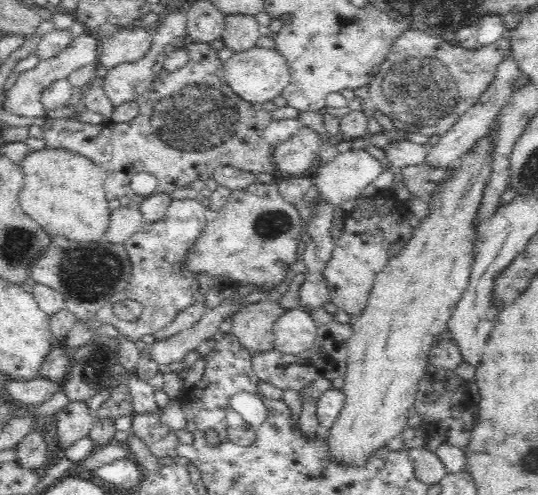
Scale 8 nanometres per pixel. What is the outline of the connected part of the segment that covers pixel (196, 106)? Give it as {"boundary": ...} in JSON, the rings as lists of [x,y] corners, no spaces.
{"boundary":[[[189,42],[185,49],[188,52],[187,64],[168,73],[165,78],[156,78],[147,92],[136,99],[140,107],[137,118],[125,123],[109,121],[105,124],[85,124],[77,118],[49,118],[42,127],[46,147],[62,147],[64,150],[74,151],[101,166],[107,173],[104,180],[107,200],[129,196],[139,204],[146,198],[135,194],[130,182],[134,174],[141,172],[156,176],[156,192],[168,195],[178,188],[189,187],[194,180],[205,181],[211,178],[219,166],[229,166],[255,174],[276,174],[272,161],[273,147],[264,139],[264,131],[274,120],[272,112],[266,111],[262,104],[243,100],[230,89],[223,76],[224,64],[210,43]]]}

